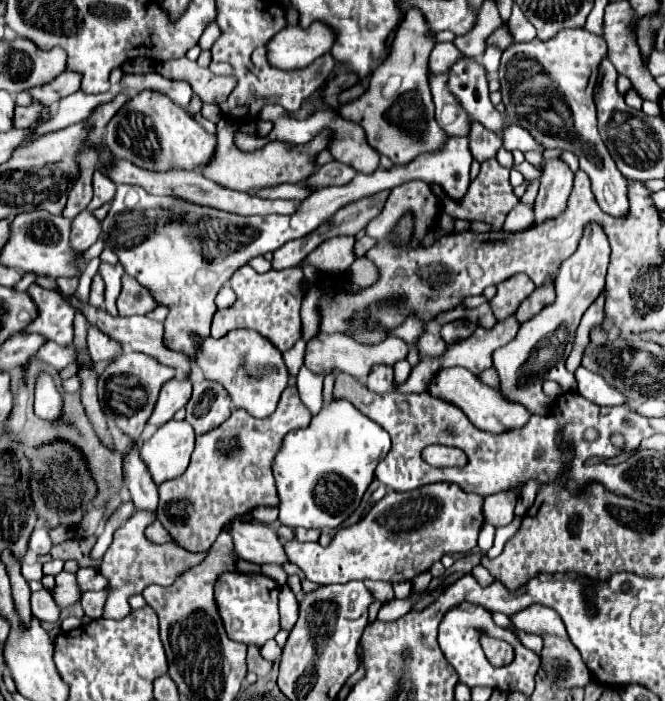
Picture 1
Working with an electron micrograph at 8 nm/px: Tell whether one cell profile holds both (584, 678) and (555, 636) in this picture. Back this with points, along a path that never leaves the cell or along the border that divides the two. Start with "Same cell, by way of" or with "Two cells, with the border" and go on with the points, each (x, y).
Same cell, by way of (573, 659)

